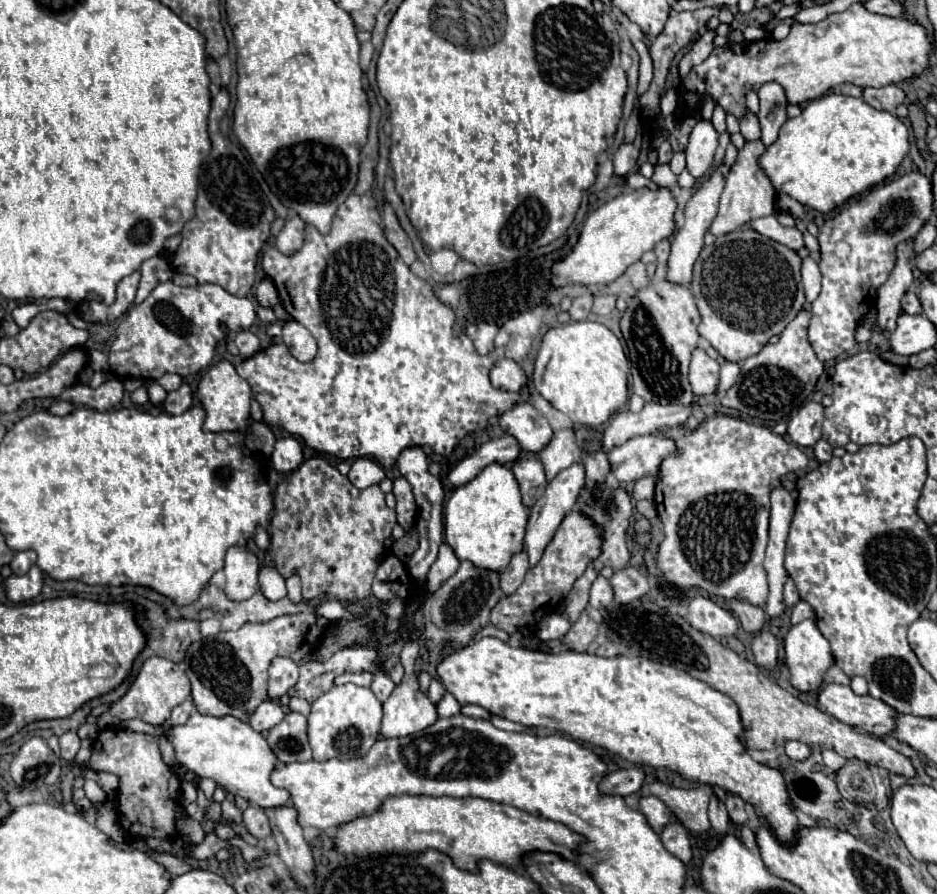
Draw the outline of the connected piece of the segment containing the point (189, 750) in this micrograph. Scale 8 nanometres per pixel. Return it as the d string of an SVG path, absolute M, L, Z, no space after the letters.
M195 711L185 725L173 727L171 733L167 733L167 739L175 747L179 765L197 773L199 777L213 779L219 787L247 799L251 805L283 807L289 803L289 791L279 789L269 781L271 773L277 767L277 755L265 737L259 731L251 729L249 723L231 715L211 717Z

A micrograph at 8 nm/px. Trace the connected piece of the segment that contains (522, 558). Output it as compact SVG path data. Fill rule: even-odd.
M523 549L521 553L515 553L511 563L501 571L501 589L505 595L511 595L523 583L527 569L529 569L529 557L527 551Z

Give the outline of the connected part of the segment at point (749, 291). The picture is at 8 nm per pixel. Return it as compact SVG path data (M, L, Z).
M751 227L717 237L713 245L701 251L693 267L691 291L701 313L699 335L727 361L737 363L757 355L803 309L801 263L797 251L763 237Z

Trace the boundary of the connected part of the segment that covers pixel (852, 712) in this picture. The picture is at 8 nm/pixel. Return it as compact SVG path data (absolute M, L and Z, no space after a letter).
M825 685L819 691L819 707L831 717L861 727L863 731L883 737L895 731L897 711L871 695L855 695L847 685Z

